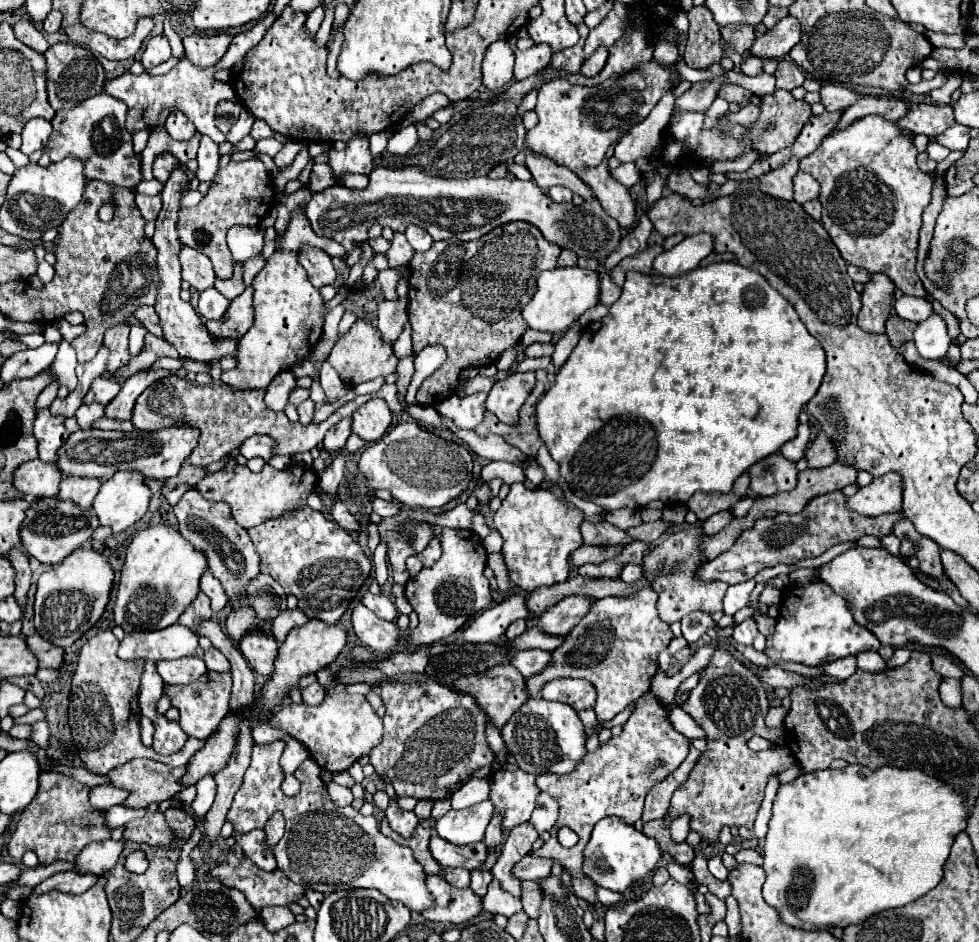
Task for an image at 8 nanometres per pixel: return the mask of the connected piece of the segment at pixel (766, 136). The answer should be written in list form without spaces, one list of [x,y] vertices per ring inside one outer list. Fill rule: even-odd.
[[[776,89],[774,93],[764,95],[760,105],[760,119],[750,131],[752,149],[760,155],[770,155],[790,147],[810,115],[810,105],[802,99],[794,99],[784,89]],[[768,123],[776,123],[776,127],[766,131],[764,127]]]

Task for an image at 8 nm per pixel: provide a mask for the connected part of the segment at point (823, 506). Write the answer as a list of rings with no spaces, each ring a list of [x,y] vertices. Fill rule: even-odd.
[[[834,491],[812,499],[812,503],[808,503],[804,511],[798,515],[776,515],[776,519],[756,521],[756,527],[752,531],[744,531],[744,535],[740,535],[732,551],[726,551],[724,555],[718,555],[714,561],[708,561],[704,567],[698,569],[696,577],[706,583],[724,581],[728,585],[736,585],[752,579],[764,567],[774,567],[778,563],[792,565],[806,557],[818,557],[826,549],[844,541],[854,541],[862,535],[884,537],[890,533],[892,523],[898,519],[902,519],[902,515],[882,515],[880,519],[862,519],[862,515],[854,515],[852,511],[848,511],[844,507],[844,495],[840,491]]]

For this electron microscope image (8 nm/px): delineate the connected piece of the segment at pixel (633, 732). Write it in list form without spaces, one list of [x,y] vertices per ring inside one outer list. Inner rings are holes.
[[[646,691],[636,701],[636,707],[628,717],[628,721],[624,723],[622,733],[606,743],[600,743],[598,751],[584,755],[576,763],[574,771],[566,775],[552,775],[552,773],[536,775],[536,785],[542,791],[548,791],[558,801],[560,817],[550,831],[550,839],[542,845],[542,849],[532,851],[530,855],[558,859],[560,865],[570,873],[576,895],[586,903],[594,905],[596,885],[592,883],[592,879],[580,873],[580,863],[584,859],[582,851],[590,839],[594,825],[610,815],[622,819],[626,825],[634,825],[642,817],[646,793],[680,767],[680,763],[688,755],[688,743],[690,739],[684,739],[684,735],[680,735],[676,729],[670,727],[666,719],[666,705],[660,703],[650,691]],[[560,827],[570,827],[572,831],[578,833],[580,839],[574,847],[564,849],[558,843],[556,833]]]

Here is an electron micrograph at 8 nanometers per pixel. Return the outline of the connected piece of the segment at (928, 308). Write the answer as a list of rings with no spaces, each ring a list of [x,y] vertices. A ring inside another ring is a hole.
[[[906,295],[896,299],[894,309],[896,309],[898,317],[902,317],[906,321],[914,321],[914,323],[924,321],[932,313],[932,305],[924,297],[906,297]]]

